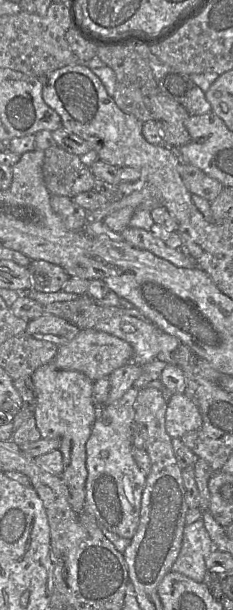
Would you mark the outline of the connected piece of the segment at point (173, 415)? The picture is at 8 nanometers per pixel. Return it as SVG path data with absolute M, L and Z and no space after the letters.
M184 393L172 394L166 410L166 431L171 438L182 438L202 426L198 407Z

